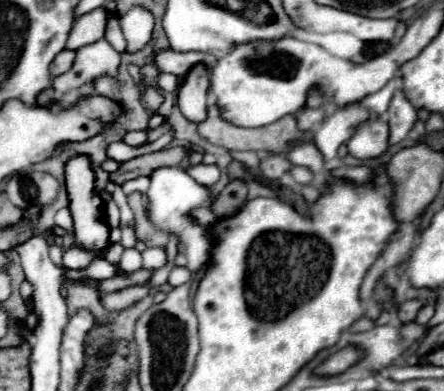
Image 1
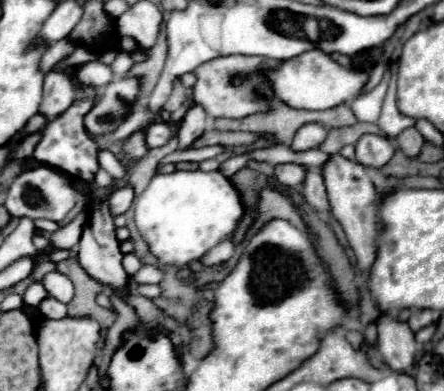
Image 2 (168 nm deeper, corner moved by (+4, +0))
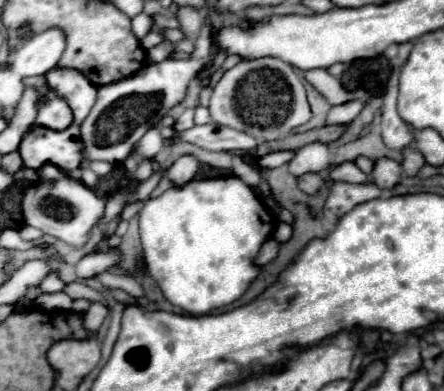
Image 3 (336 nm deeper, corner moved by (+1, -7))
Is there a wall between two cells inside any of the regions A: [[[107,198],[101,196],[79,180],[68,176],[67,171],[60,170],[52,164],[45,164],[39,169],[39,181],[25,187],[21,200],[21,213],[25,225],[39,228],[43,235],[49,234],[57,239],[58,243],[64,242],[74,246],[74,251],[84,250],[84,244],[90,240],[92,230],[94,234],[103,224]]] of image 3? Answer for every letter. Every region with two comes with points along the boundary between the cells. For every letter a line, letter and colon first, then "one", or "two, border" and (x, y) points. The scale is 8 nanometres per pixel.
A: one

